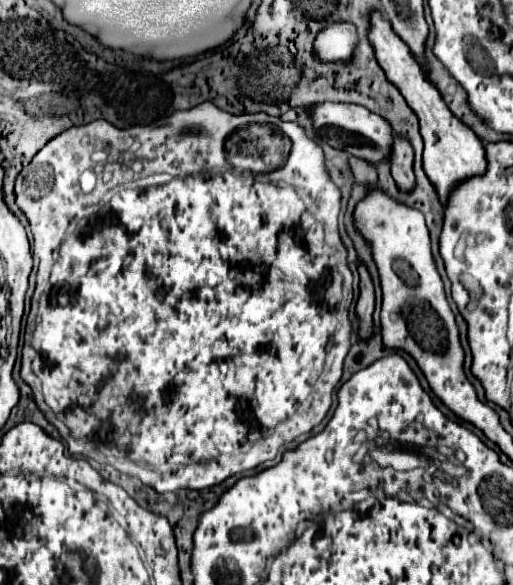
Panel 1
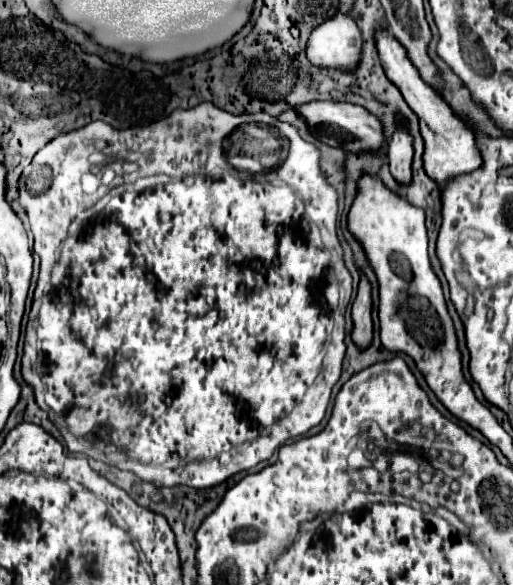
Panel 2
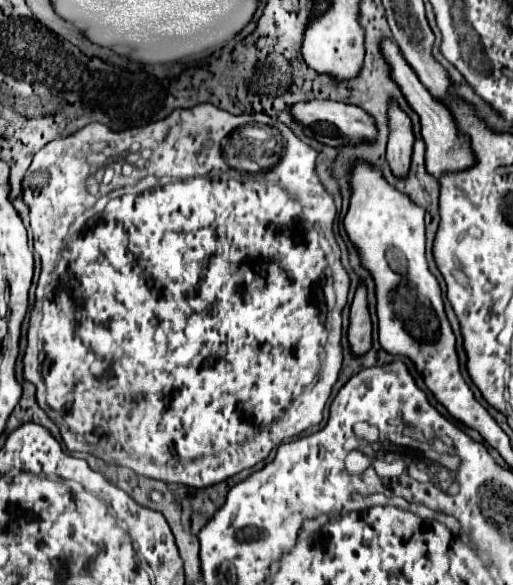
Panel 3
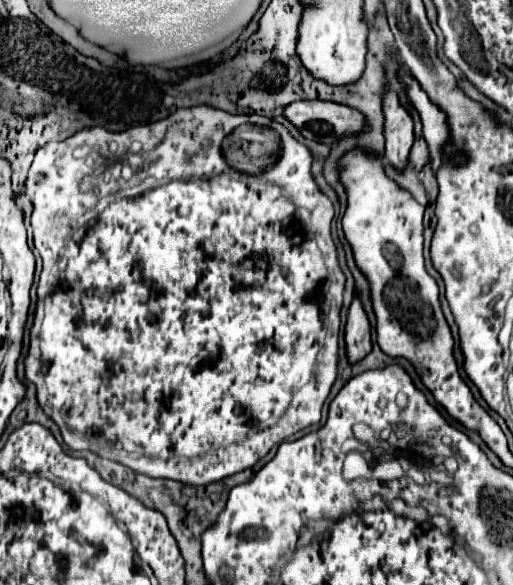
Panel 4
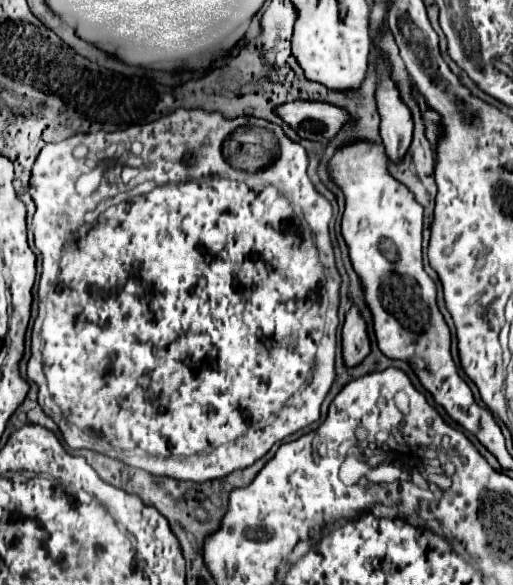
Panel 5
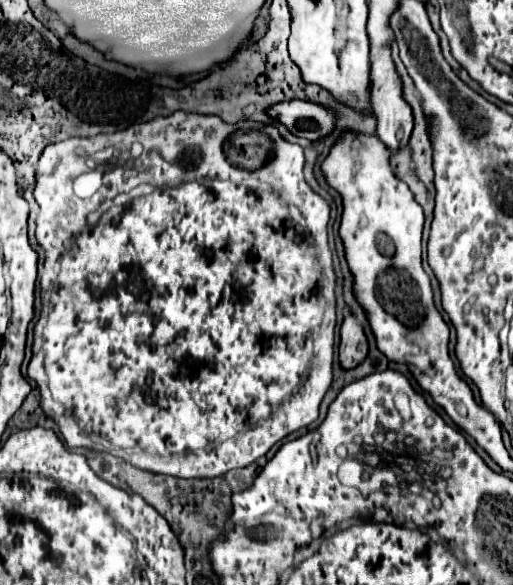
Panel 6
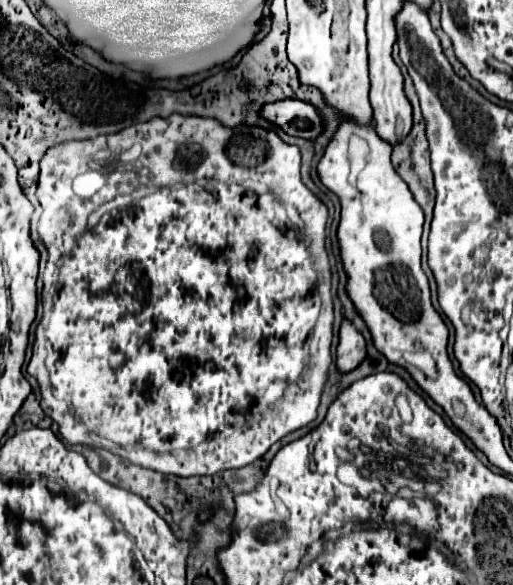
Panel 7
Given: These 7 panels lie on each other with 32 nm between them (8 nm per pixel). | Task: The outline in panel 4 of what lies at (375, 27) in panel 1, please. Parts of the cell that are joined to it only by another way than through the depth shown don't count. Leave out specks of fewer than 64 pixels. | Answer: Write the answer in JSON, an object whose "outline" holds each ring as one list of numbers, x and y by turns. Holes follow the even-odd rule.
{"outline":[[400,68,400,76,406,82,406,92,420,112,422,124,424,124,424,138,430,146,430,156,432,156,432,168,438,168,442,164,442,148,450,140,450,130,446,124,444,112,440,112,426,96,422,88,418,88,416,80,408,74,406,68]]}

